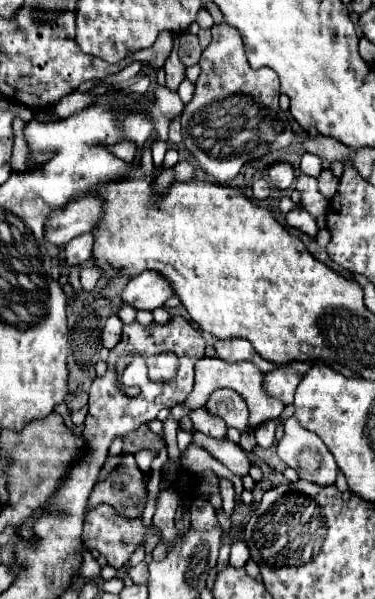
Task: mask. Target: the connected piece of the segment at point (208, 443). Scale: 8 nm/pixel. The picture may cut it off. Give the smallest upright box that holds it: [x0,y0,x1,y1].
[192,432,254,476]

